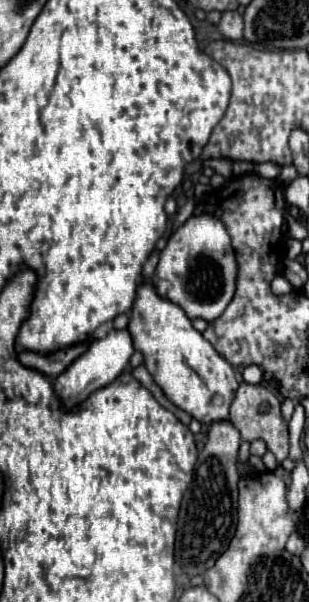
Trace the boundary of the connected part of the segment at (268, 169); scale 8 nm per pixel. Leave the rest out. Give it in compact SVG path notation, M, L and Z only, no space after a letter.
M259 163L259 165L257 165L257 173L259 173L261 177L267 177L267 179L277 179L279 171L281 171L281 167L275 165L275 163Z

